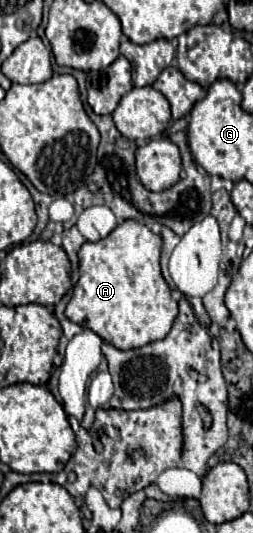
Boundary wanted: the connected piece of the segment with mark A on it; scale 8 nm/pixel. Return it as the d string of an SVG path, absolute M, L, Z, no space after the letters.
M121 196L114 197L113 201L118 207L113 212L121 223L103 241L87 241L81 245L78 252L81 277L65 315L73 323L95 331L117 349L135 349L159 341L169 333L177 317L177 301L171 297L171 289L161 275L161 237L145 225L131 221L142 217L132 203Z

